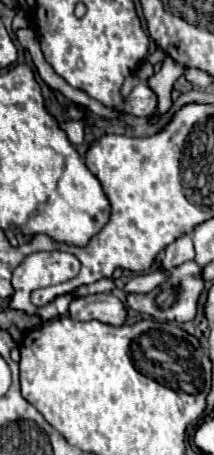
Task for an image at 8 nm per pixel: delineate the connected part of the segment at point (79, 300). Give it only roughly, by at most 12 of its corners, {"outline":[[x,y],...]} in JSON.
{"outline":[[117,295],[75,297],[69,317],[123,325],[127,311]]}

